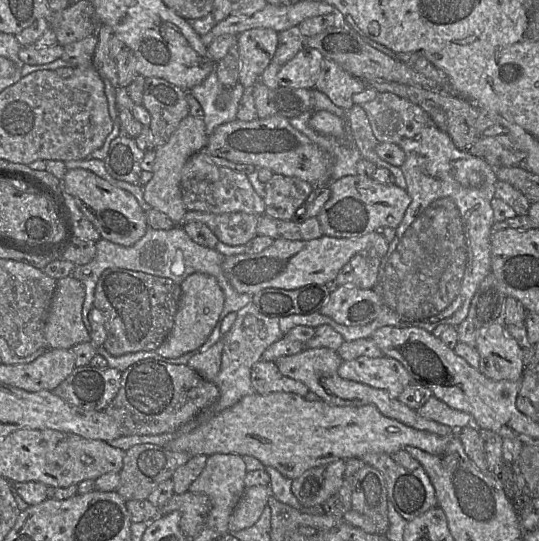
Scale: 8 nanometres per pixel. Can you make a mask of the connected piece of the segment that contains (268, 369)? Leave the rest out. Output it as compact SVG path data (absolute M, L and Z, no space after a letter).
M273 361L256 362L251 368L251 382L255 392L262 395L287 392L305 398L309 393L304 383L284 376Z

